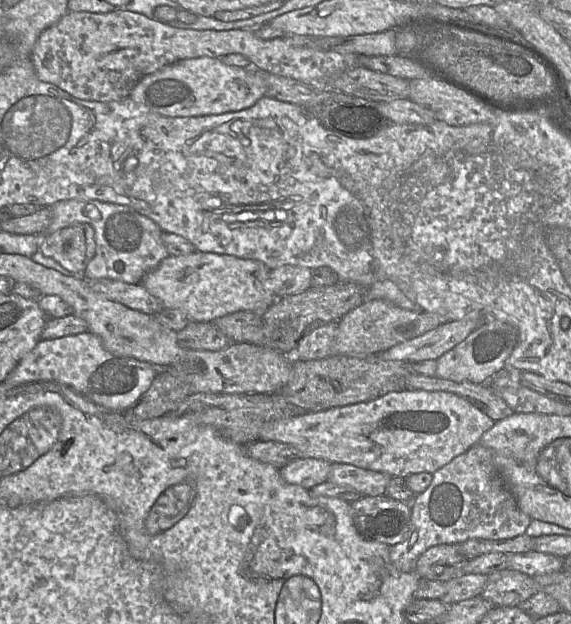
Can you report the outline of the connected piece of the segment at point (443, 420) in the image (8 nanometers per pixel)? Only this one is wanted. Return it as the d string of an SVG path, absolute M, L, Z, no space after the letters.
M401 389L371 401L308 412L265 424L260 441L275 441L296 448L302 458L350 464L382 472L391 477L407 478L412 474L433 474L476 445L495 421L464 398L450 392Z

